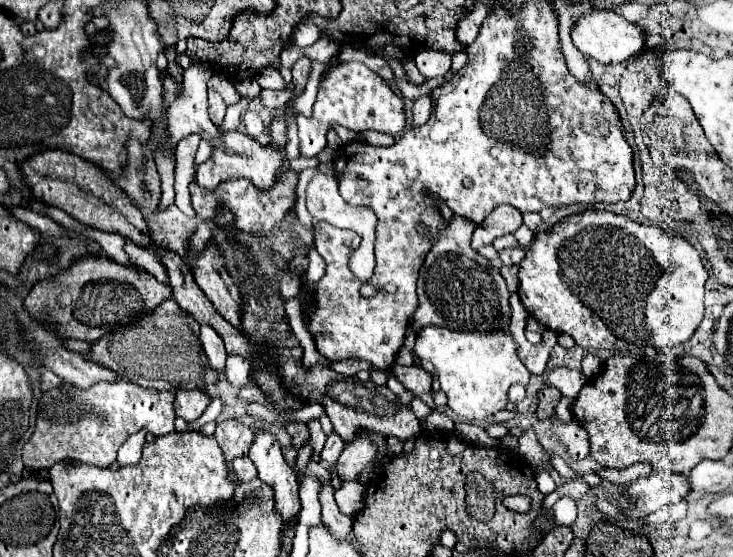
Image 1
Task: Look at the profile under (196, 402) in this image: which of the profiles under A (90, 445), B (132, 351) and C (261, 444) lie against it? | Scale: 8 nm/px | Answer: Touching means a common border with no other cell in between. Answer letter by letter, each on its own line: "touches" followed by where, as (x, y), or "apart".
A: touches (173, 403)
B: touches (191, 389)
C: apart

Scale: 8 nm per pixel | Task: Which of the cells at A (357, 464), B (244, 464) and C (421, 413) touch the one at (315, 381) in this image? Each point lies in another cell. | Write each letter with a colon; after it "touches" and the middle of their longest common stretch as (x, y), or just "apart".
A: touches (356, 436)
B: apart
C: touches (415, 415)

